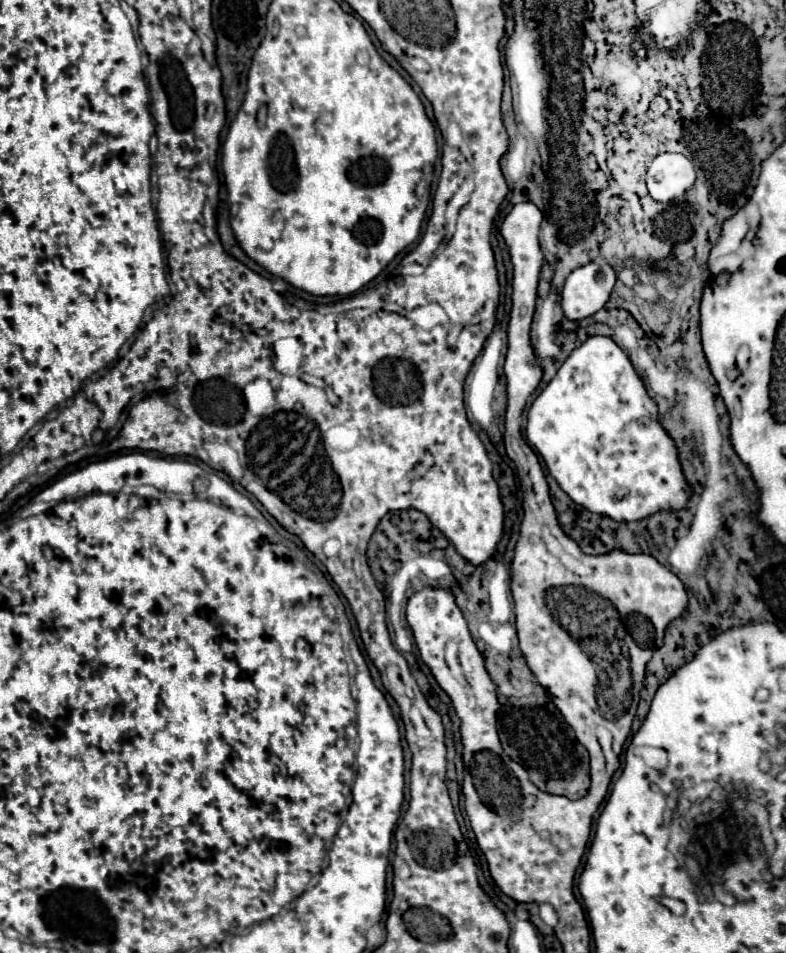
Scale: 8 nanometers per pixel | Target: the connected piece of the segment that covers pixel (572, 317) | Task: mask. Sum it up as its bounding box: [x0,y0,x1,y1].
[561,263,615,321]

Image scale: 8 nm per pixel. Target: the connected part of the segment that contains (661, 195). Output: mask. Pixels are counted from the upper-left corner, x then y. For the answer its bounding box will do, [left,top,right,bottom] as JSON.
[647,153,695,203]

